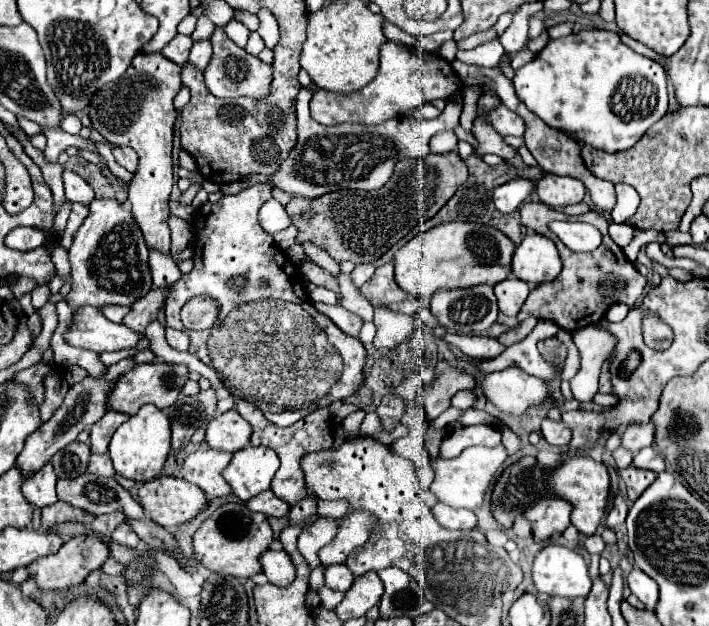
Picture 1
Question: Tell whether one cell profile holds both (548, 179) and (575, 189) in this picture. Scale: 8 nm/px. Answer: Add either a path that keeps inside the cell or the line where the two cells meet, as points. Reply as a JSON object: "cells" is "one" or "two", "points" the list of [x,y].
{"cells":"one","points":[[557,190]]}

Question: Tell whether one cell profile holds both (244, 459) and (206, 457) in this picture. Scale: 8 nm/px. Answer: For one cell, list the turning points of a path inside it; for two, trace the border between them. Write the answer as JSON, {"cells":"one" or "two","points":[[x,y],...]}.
{"cells":"two","points":[[232,493],[231,485],[223,478],[223,470],[231,462],[233,453]]}

